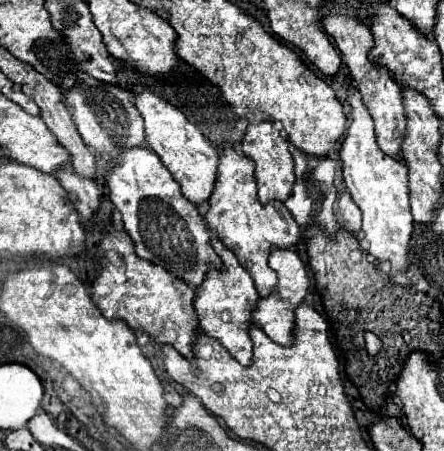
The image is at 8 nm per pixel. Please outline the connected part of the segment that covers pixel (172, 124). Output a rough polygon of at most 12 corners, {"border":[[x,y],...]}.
{"border":[[148,88],[136,96],[148,146],[198,206],[212,196],[216,148]]}

